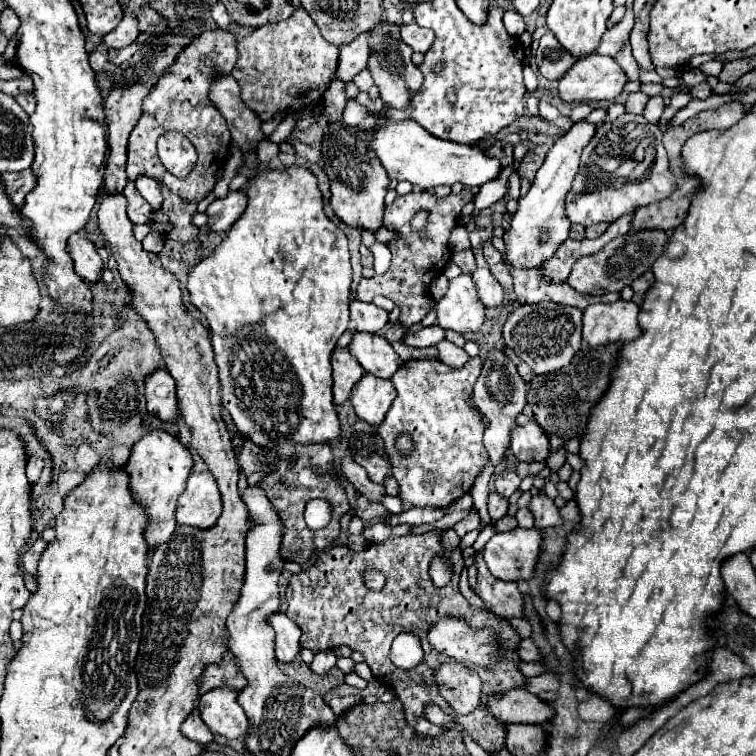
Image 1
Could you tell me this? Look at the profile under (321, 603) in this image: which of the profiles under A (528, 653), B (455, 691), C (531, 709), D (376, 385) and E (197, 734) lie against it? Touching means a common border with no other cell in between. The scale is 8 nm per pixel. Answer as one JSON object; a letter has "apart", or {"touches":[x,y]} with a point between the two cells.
{"A":{"touches":[518,651]},"B":{"touches":[438,689]},"C":{"touches":[491,696]},"D":"apart","E":"apart"}

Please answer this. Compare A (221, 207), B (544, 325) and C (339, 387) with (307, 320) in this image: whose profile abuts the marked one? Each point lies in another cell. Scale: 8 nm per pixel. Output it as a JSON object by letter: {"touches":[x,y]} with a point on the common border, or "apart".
{"A":{"touches":[241,214]},"B":"apart","C":{"touches":[332,378]}}

